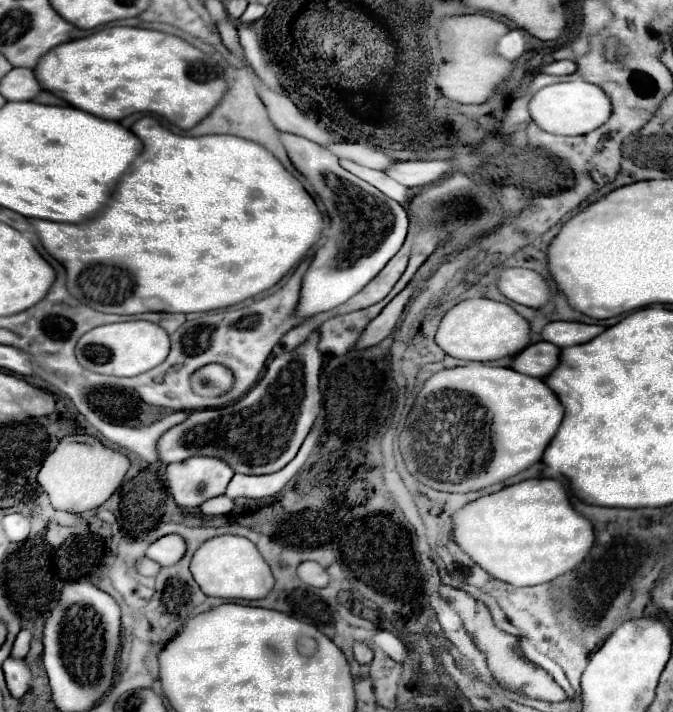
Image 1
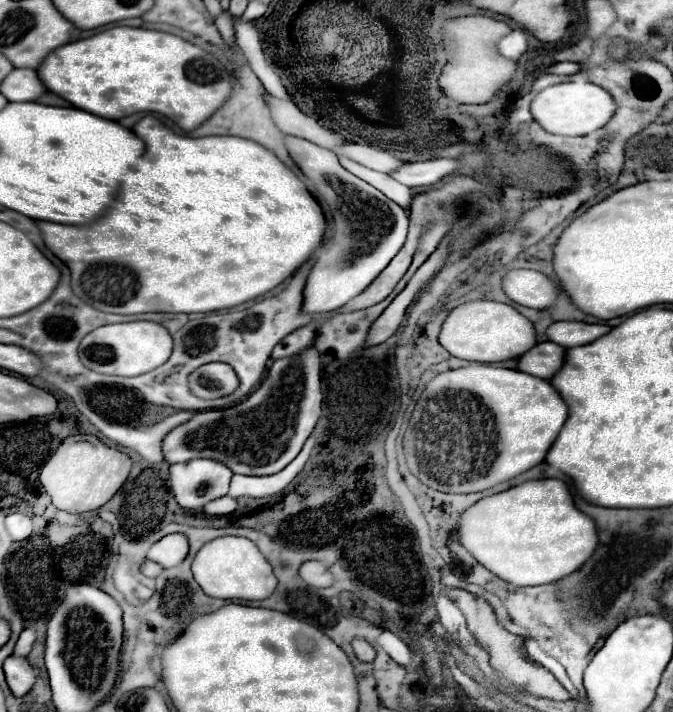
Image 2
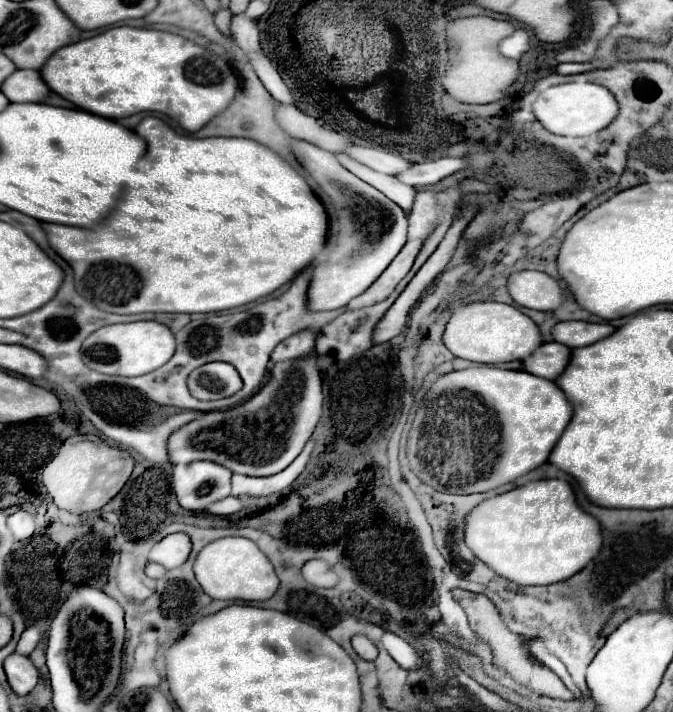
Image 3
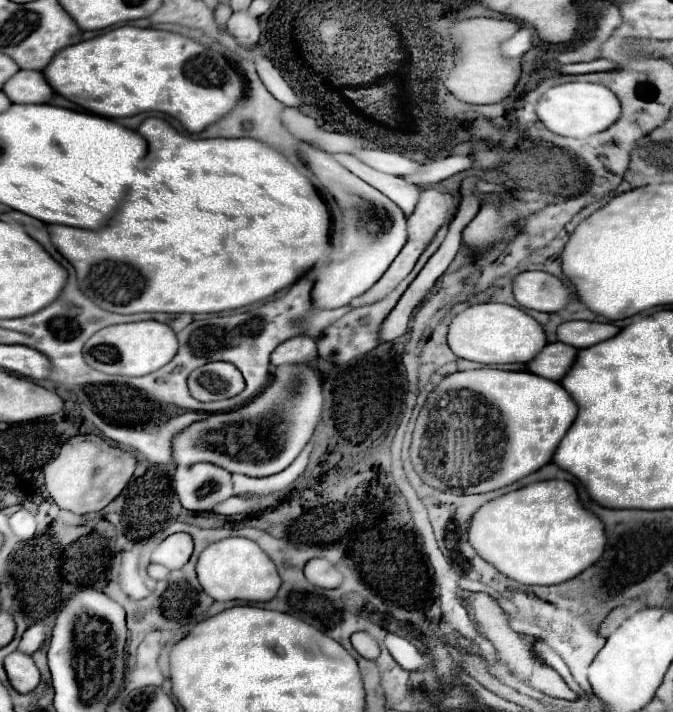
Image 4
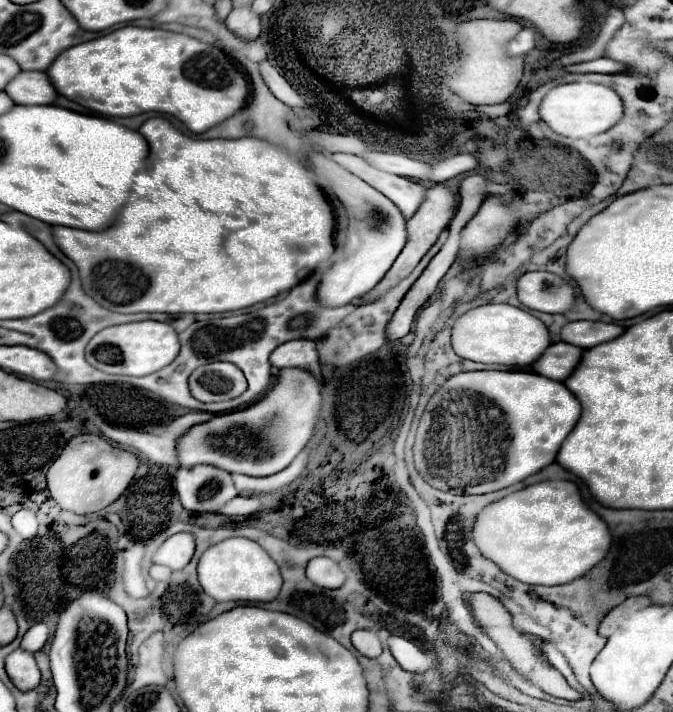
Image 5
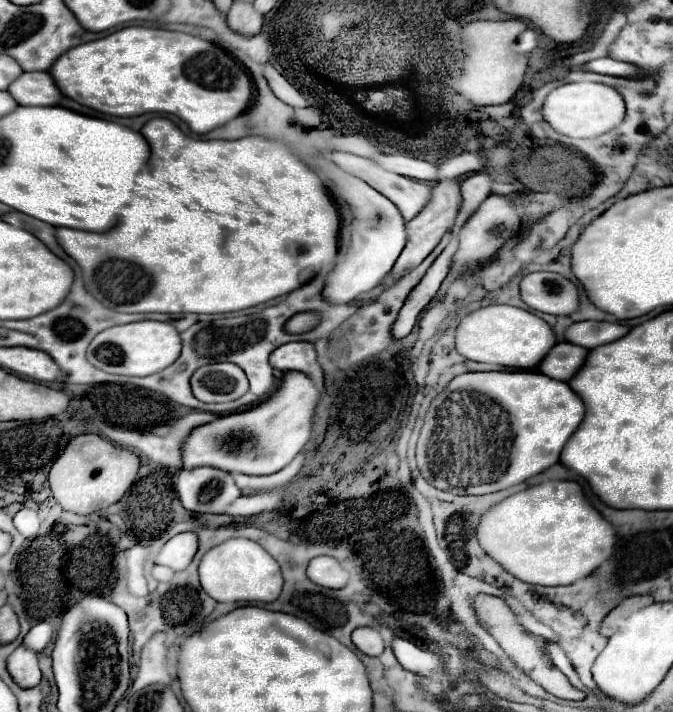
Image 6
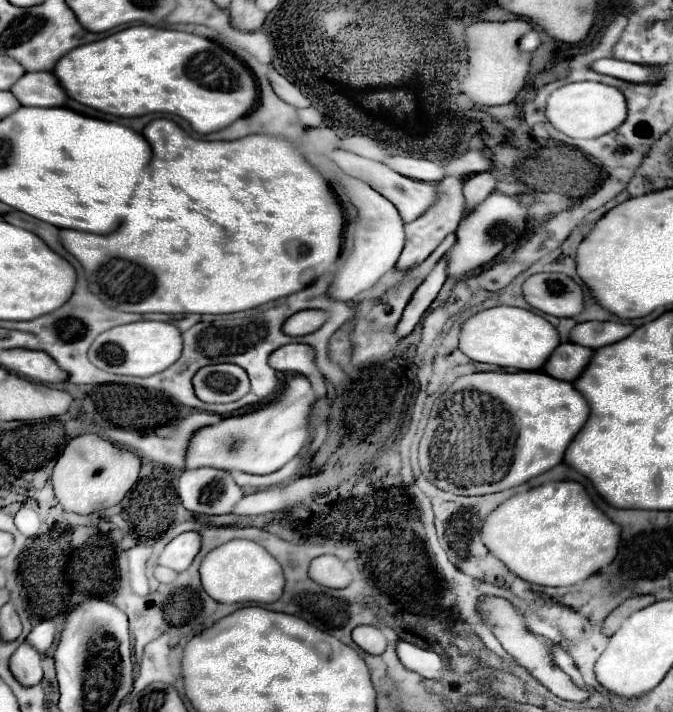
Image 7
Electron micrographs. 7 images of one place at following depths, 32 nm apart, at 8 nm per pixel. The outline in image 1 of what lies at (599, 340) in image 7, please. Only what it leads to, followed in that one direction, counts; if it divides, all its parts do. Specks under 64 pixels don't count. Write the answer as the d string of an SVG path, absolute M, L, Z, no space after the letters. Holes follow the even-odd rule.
M548 322L540 336L542 340L556 344L558 348L564 346L576 346L592 340L604 330L604 326L598 324L582 324L582 322Z

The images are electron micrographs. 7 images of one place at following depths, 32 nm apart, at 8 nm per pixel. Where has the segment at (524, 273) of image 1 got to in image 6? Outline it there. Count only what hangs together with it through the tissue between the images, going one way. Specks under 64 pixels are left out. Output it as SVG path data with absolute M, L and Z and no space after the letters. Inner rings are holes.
M532 272L520 282L520 298L532 310L578 310L576 286L554 272Z

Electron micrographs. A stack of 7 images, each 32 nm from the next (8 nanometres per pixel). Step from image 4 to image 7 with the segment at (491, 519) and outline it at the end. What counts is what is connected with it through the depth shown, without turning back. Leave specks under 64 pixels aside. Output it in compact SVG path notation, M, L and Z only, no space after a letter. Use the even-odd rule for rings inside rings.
M544 482L492 510L480 528L480 538L518 578L540 586L572 586L612 562L620 530L594 506L580 482Z

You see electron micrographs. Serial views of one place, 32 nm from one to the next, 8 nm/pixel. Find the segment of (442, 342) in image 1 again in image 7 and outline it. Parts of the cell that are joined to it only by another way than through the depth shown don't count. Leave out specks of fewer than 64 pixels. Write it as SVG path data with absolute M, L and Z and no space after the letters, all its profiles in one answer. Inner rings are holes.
M494 306L470 316L462 328L458 338L458 348L474 362L488 362L502 368L516 368L516 370L540 370L540 364L548 360L548 352L560 344L556 328L546 322L542 316L512 308L512 306Z

